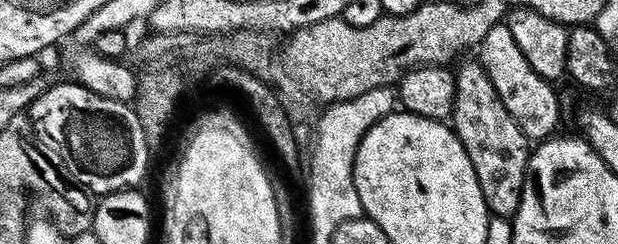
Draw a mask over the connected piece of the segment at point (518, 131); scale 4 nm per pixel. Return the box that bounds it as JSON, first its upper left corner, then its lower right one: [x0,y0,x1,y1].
[455,61,533,219]

